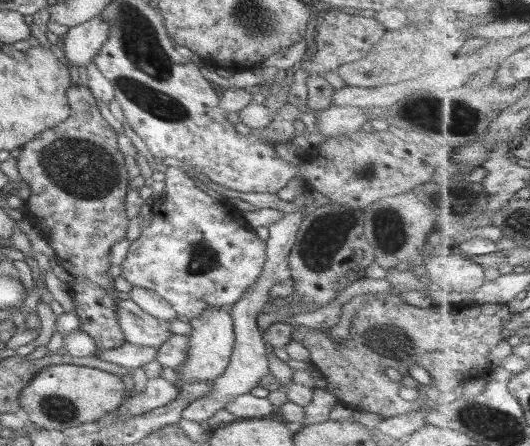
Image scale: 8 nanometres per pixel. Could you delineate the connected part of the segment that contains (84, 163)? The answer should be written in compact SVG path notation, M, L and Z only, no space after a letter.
M76 84L70 86L65 92L65 99L69 107L69 116L65 120L62 120L60 124L53 125L50 129L46 129L45 132L40 132L33 140L30 140L25 145L21 146L18 157L16 158L16 169L20 174L21 181L24 181L28 185L29 195L24 201L23 211L24 218L30 219L34 227L37 229L47 241L50 249L54 251L57 261L62 267L74 278L74 283L68 288L68 293L73 303L73 310L77 313L79 324L78 327L87 333L94 340L96 349L94 356L97 357L98 352L104 352L107 349L118 347L121 343L124 343L121 329L116 321L116 298L112 295L114 288L112 286L112 279L106 277L106 270L109 266L108 254L109 249L114 243L119 242L125 237L125 231L127 227L127 218L124 213L124 196L127 193L128 177L127 172L123 164L123 156L118 152L117 147L117 133L106 123L104 118L100 116L100 108L96 107L96 102L90 95L89 90L85 85Z

